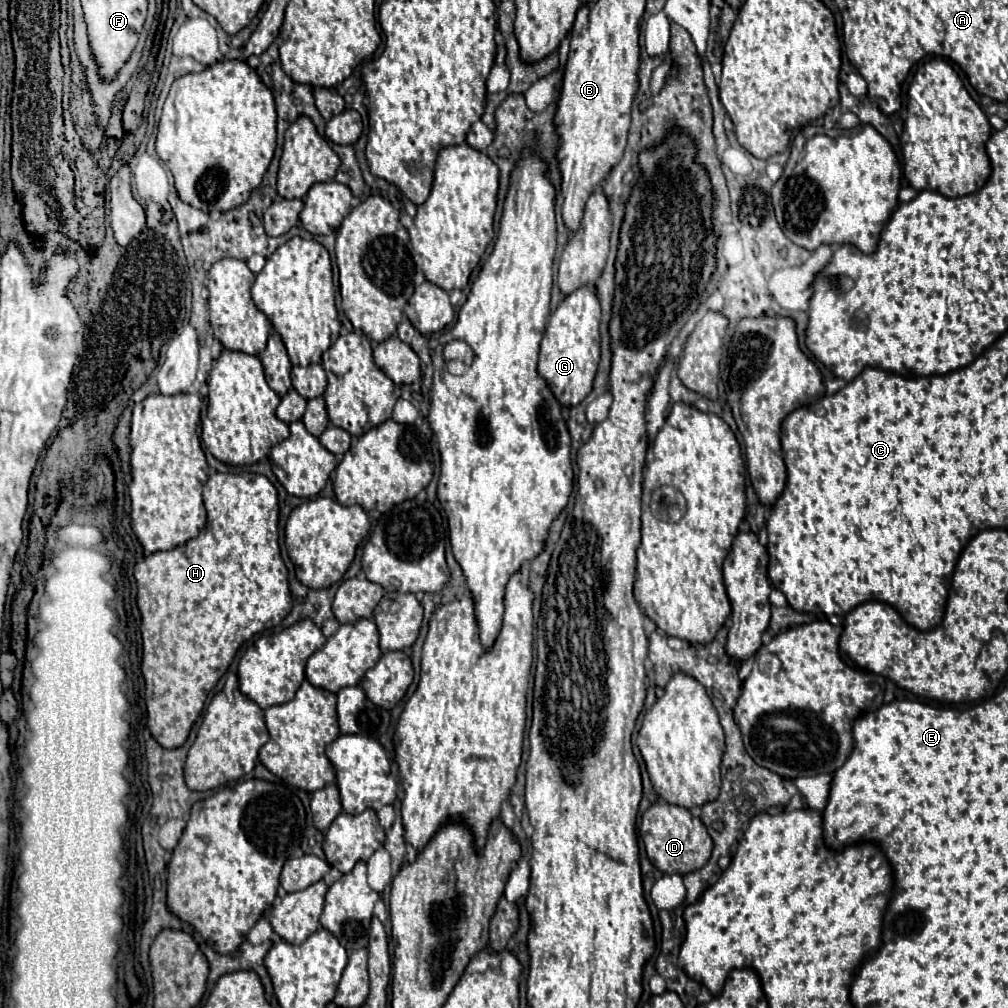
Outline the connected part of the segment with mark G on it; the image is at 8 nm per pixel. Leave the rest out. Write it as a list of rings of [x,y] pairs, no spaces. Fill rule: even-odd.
[[[585,284],[575,292],[563,296],[557,310],[551,312],[545,336],[541,340],[539,374],[549,382],[561,404],[573,406],[577,404],[577,400],[583,400],[593,388],[601,346],[599,324],[601,324],[601,306],[595,286],[591,284]]]

